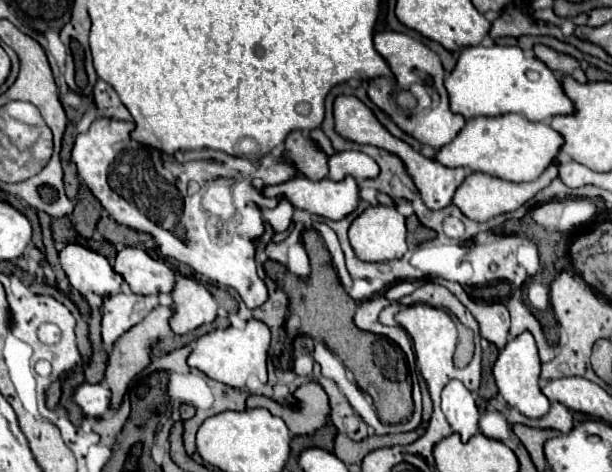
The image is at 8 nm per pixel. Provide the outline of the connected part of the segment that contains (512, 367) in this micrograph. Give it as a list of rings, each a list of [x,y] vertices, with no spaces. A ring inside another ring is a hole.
[[[521,333],[513,341],[509,341],[505,349],[499,353],[499,359],[493,369],[501,397],[519,413],[531,419],[539,419],[551,409],[549,399],[541,393],[541,387],[539,387],[539,371],[541,371],[541,361],[539,361],[535,339],[531,333]]]

